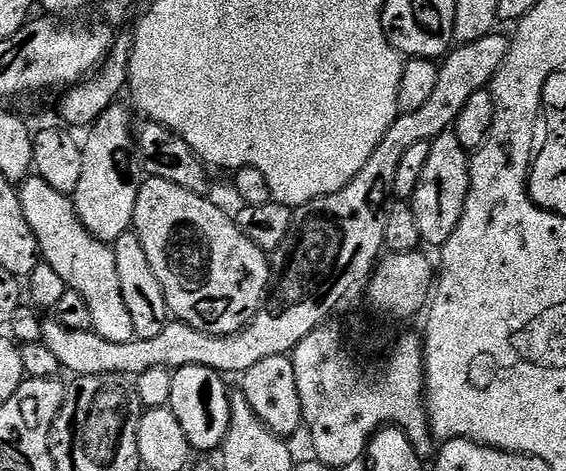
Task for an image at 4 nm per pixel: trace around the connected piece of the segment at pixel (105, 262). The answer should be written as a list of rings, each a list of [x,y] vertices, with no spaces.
[[[31,174],[21,181],[17,193],[24,210],[24,218],[38,243],[41,259],[48,266],[52,266],[52,270],[56,270],[60,278],[64,278],[67,289],[80,293],[84,302],[88,302],[88,310],[92,314],[92,331],[108,342],[128,342],[135,339],[132,314],[128,314],[128,306],[124,306],[124,294],[120,294],[120,273],[116,270],[116,254],[113,247],[107,241],[98,240],[86,228],[74,209],[73,199],[67,193],[48,186],[48,182],[44,182],[37,174]]]

